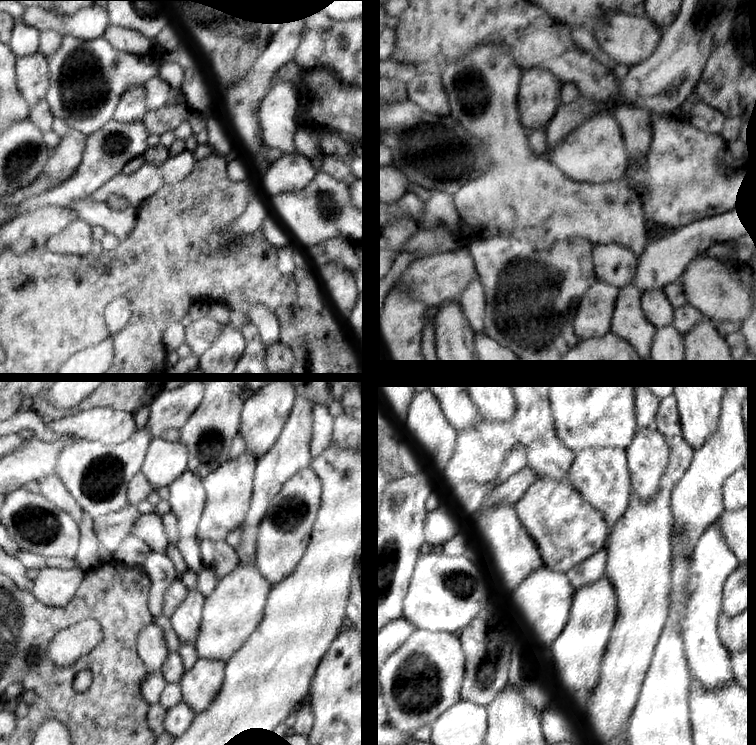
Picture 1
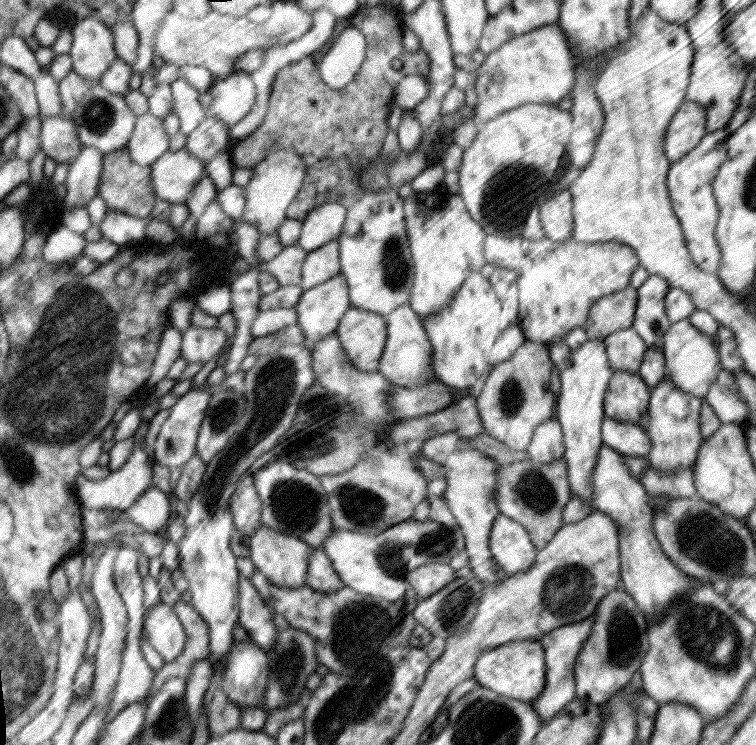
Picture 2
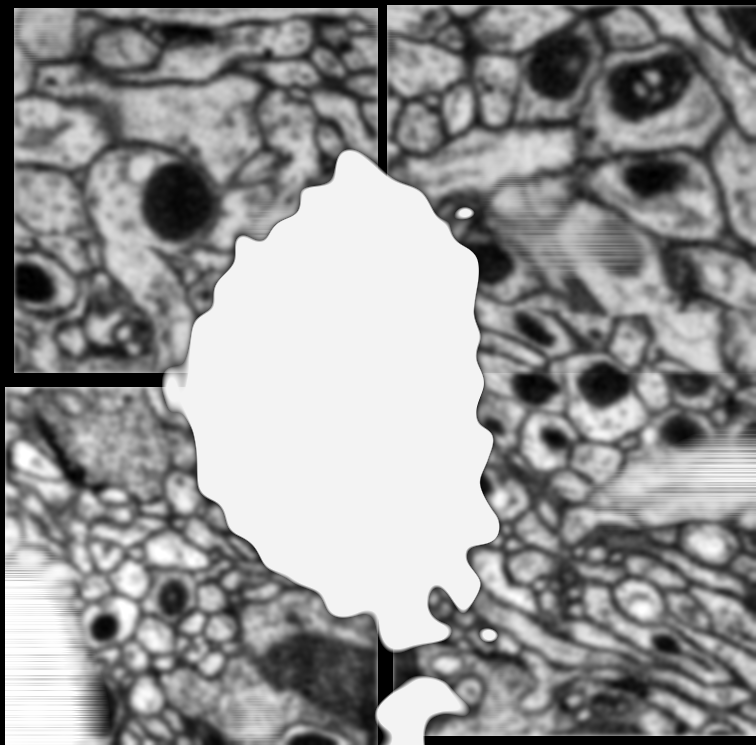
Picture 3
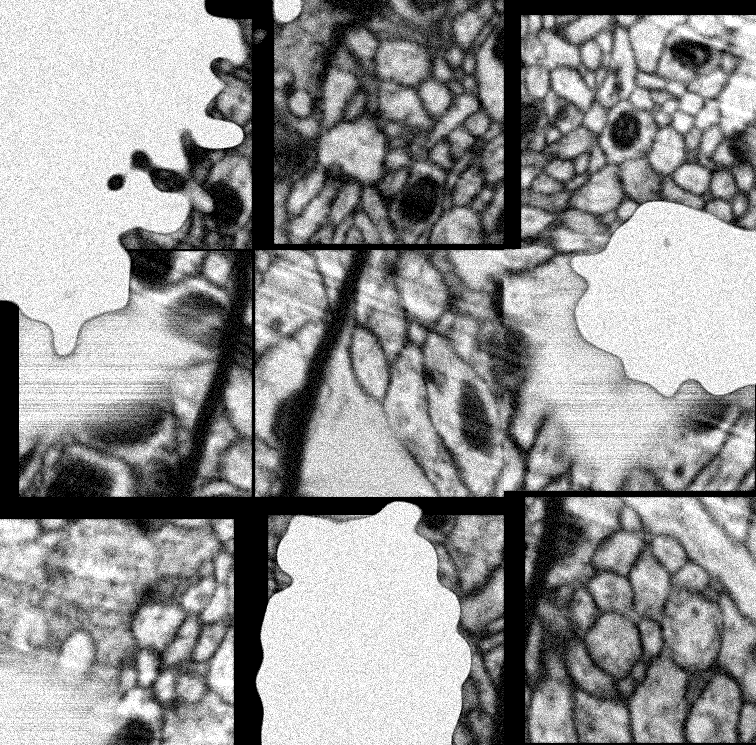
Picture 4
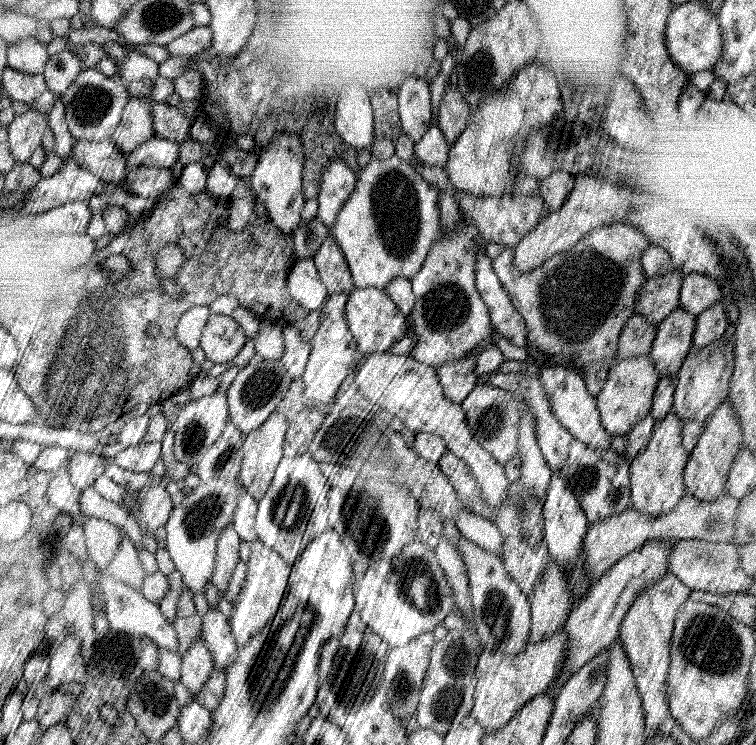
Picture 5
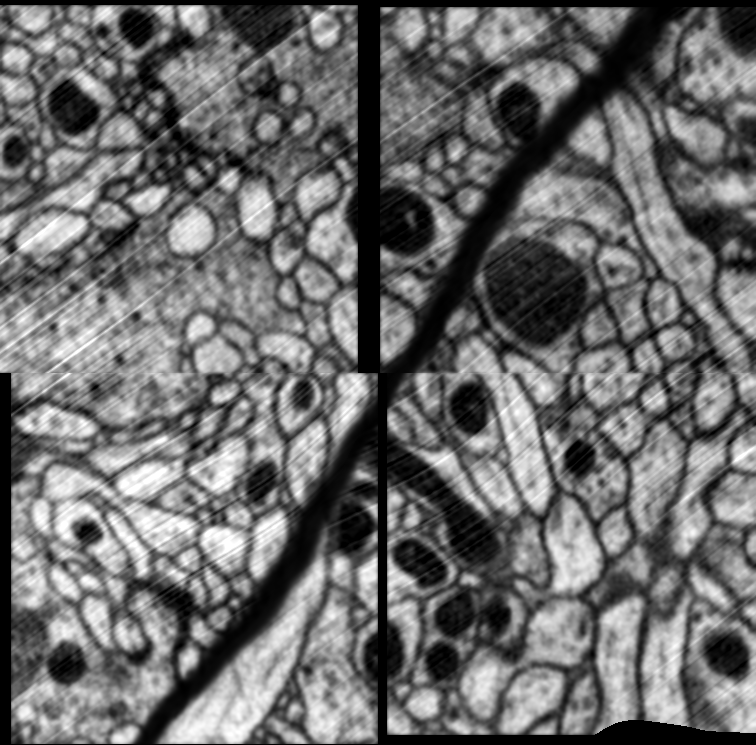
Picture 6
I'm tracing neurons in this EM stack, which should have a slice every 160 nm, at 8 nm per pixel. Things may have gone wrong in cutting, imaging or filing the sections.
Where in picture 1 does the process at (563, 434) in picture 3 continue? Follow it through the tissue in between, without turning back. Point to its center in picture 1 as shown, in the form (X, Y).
(282, 541)

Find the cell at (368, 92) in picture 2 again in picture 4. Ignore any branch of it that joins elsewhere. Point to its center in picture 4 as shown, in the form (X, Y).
(84, 579)

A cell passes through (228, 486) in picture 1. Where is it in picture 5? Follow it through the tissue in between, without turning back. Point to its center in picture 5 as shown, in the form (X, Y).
(228, 555)

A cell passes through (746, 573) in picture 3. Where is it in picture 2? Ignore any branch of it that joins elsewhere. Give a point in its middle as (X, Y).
(225, 718)

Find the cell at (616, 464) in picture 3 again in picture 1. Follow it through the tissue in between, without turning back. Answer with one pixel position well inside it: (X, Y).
(232, 614)

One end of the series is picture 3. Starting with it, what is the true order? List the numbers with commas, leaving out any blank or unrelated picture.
3, 2, 4, 5, 6, 1

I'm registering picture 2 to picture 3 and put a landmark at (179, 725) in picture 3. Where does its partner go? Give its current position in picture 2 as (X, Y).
(8, 210)

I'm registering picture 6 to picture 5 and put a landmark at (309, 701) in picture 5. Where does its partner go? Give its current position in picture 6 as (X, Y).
(286, 668)

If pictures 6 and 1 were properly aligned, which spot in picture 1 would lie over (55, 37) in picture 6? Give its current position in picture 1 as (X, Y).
(74, 18)

